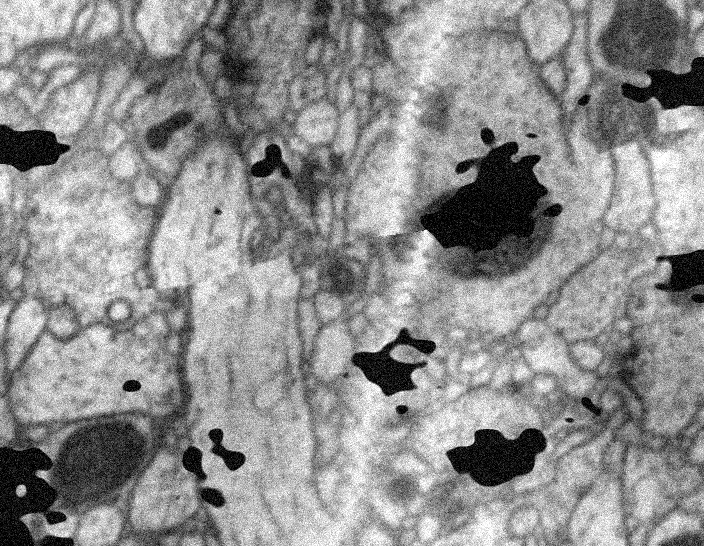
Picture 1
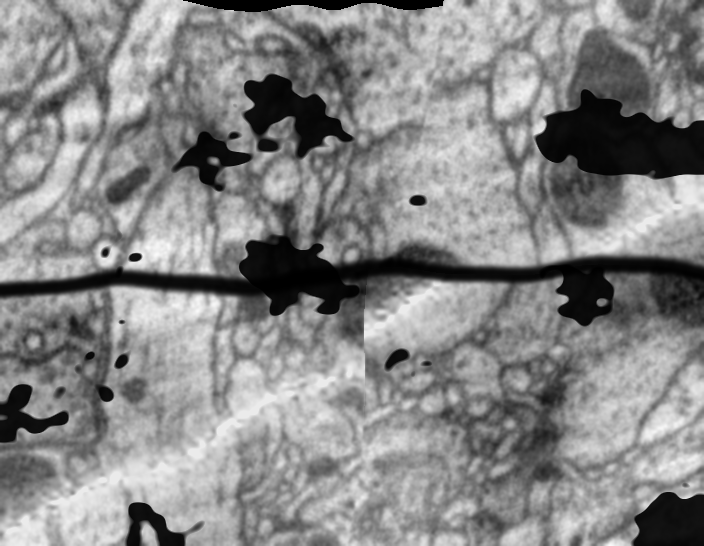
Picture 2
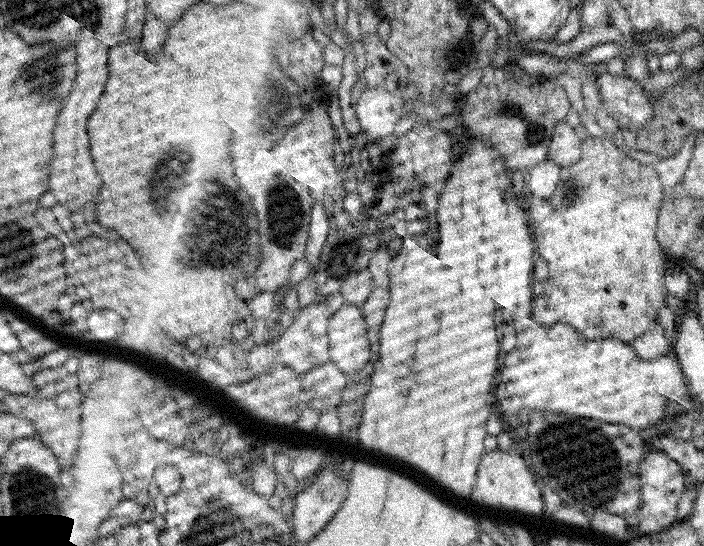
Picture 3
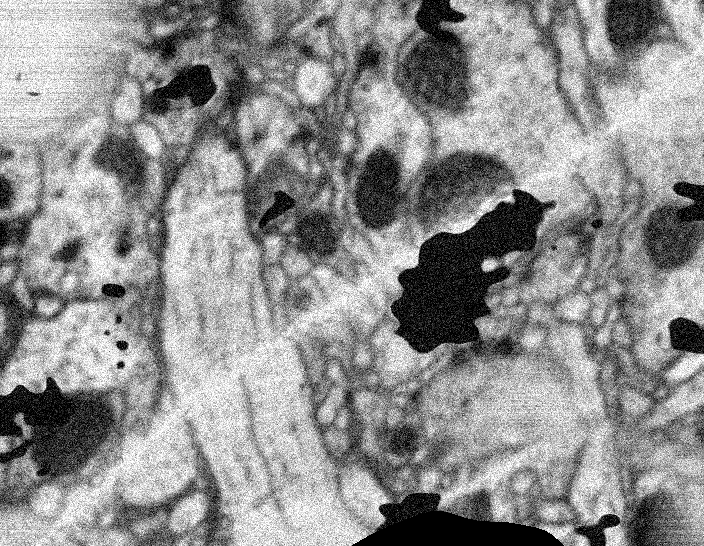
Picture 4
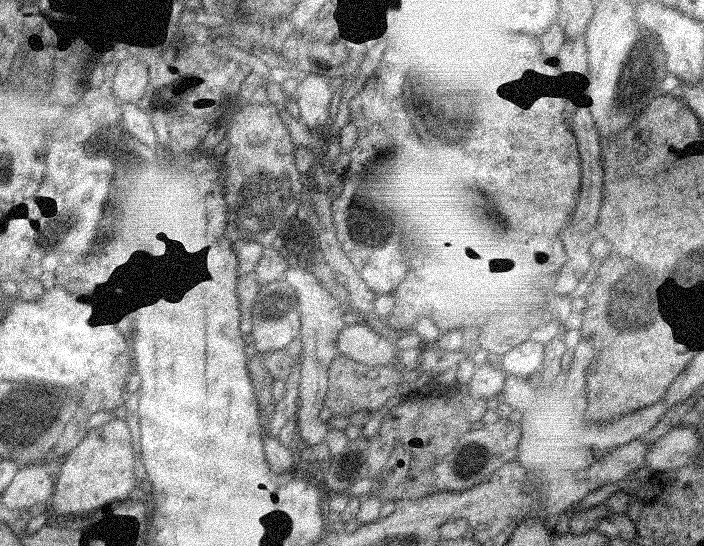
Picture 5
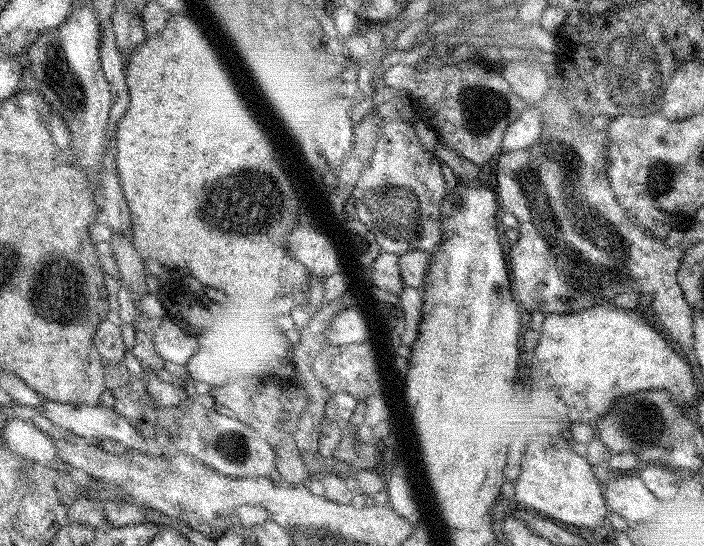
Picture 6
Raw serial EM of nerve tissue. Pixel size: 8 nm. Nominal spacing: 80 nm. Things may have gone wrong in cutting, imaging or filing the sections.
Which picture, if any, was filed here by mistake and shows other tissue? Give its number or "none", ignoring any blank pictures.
none

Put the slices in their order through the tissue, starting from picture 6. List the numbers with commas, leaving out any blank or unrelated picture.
6, 5, 4, 3, 1, 2

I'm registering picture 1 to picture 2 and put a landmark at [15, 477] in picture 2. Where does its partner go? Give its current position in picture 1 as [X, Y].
[102, 443]

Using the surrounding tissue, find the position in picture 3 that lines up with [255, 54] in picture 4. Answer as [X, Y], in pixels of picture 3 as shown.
[436, 90]

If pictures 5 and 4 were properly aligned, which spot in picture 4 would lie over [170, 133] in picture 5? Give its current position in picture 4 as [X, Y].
[175, 137]

